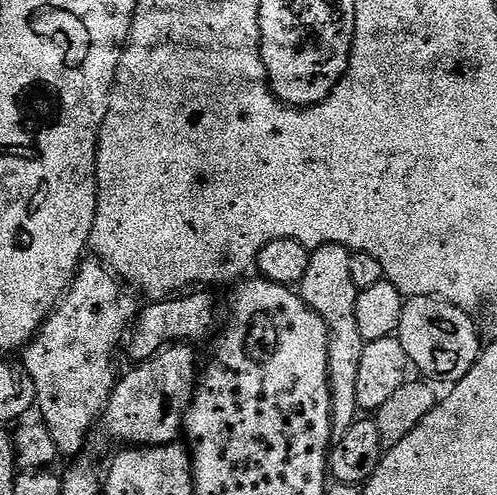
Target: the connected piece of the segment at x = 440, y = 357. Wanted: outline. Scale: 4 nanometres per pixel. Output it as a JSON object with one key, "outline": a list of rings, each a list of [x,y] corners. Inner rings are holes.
{"outline":[[[413,297],[404,304],[398,338],[412,366],[420,369],[424,378],[432,382],[459,381],[477,363],[481,352],[481,333],[470,312],[459,309],[436,297]]]}

